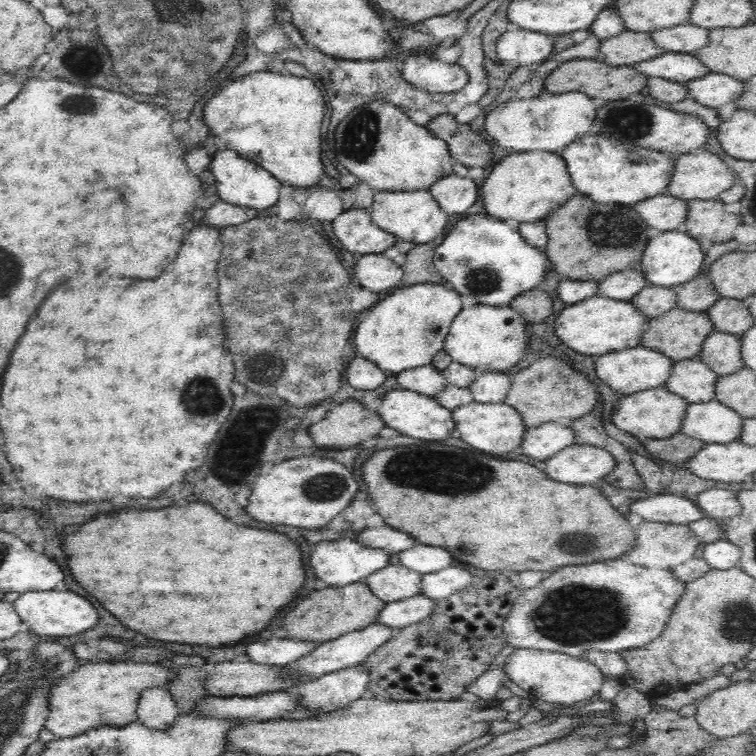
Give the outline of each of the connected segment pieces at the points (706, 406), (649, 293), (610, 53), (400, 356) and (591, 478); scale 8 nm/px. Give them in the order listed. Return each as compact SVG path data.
M714 400L688 403L683 416L680 433L714 444L736 441L744 422L738 413Z
M648 285L640 289L629 302L636 307L640 315L650 319L676 307L676 293L670 287L656 287Z
M622 31L600 41L595 60L620 66L634 64L661 55L663 50L653 44L651 33Z
M420 284L388 294L365 312L356 331L356 354L373 362L380 370L399 373L430 364L443 350L449 326L462 310L461 295L442 285Z
M570 445L549 456L543 473L552 480L577 485L593 484L613 469L614 459L604 448Z

